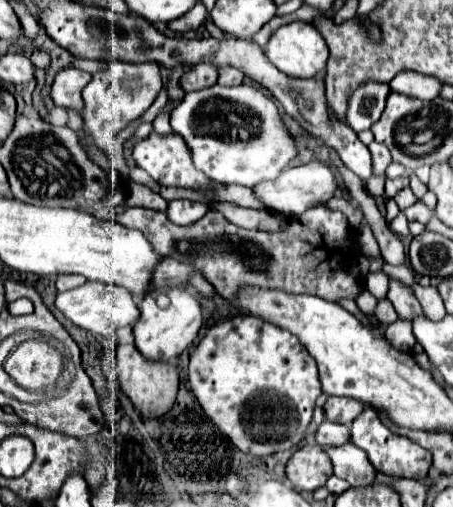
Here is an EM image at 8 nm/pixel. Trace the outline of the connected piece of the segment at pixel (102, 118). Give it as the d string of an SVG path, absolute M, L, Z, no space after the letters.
M111 60L107 70L93 74L91 82L83 88L83 134L81 146L95 146L103 150L105 154L111 154L111 144L115 142L115 136L127 128L133 120L141 118L143 112L155 102L161 90L161 74L159 66L155 62L141 62L141 64L129 64L121 60Z

